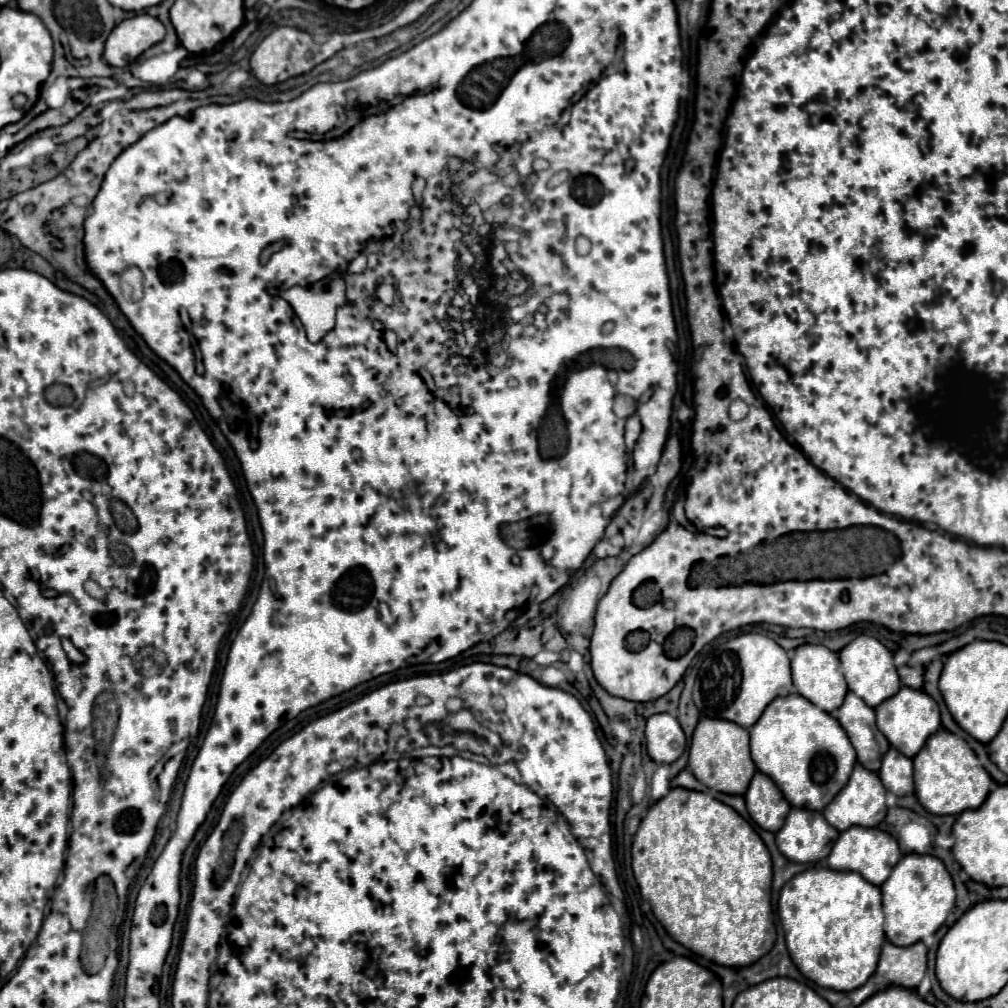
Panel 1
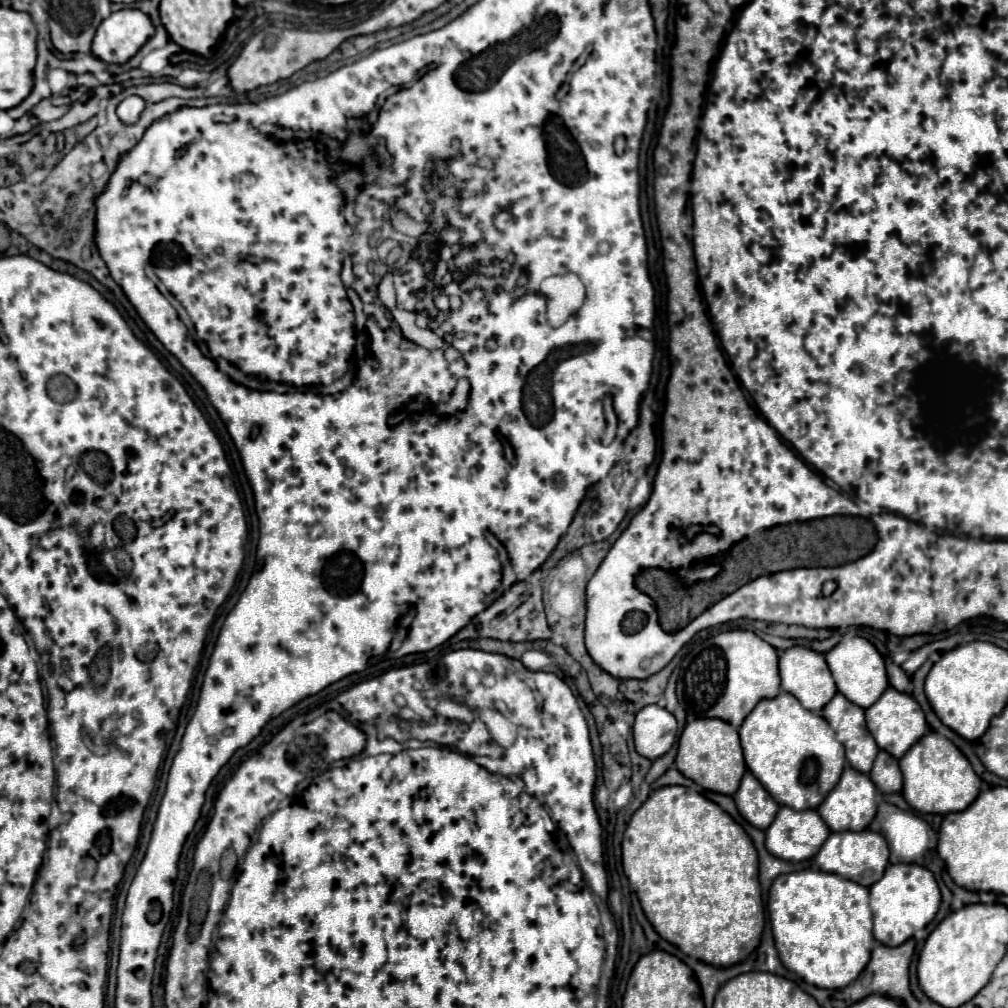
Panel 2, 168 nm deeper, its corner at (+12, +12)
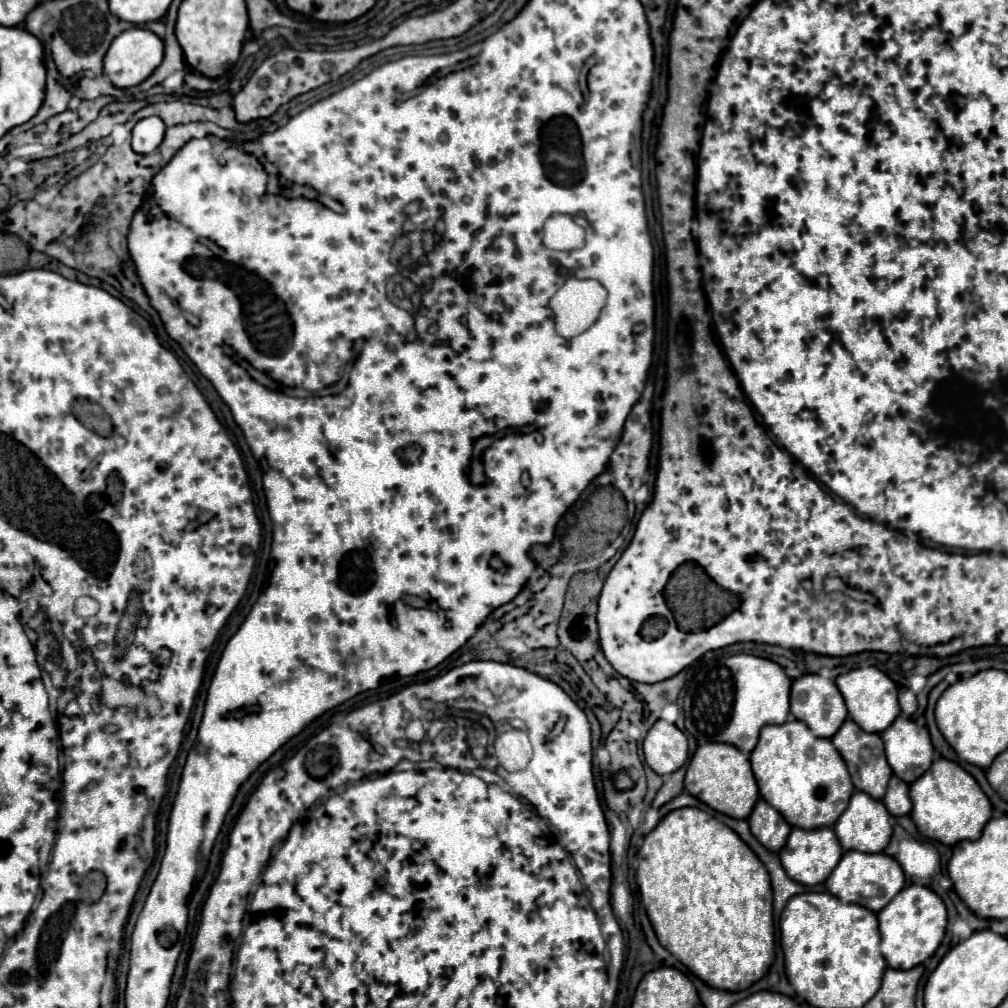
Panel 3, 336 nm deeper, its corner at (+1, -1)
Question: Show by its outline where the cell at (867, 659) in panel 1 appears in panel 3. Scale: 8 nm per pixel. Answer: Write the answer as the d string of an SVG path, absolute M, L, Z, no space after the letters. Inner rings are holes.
M875 667L853 669L853 671L845 673L845 675L839 675L835 679L835 683L837 683L837 687L839 687L839 691L841 691L843 699L845 699L849 717L863 731L881 733L881 731L885 731L885 727L889 727L889 723L893 723L893 719L897 719L901 715L901 707L897 703L897 687L895 687L895 683Z

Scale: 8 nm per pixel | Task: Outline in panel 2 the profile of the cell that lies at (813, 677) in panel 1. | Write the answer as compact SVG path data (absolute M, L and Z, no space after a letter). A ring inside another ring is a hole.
M792 646L780 652L780 680L782 690L794 694L802 702L802 706L814 712L820 712L822 706L826 706L826 702L830 702L830 698L836 694L836 684L824 660L824 654L806 646Z

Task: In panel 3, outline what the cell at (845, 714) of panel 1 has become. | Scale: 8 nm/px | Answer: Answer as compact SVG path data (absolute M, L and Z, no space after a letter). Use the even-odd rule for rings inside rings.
M847 719L831 741L837 747L837 751L841 753L843 761L845 761L849 773L851 773L851 779L853 779L855 789L857 791L865 791L867 795L873 795L873 799L883 799L885 787L887 787L893 771L891 771L891 767L889 767L889 763L885 759L881 737L877 733L863 731L857 723L853 723L851 719Z

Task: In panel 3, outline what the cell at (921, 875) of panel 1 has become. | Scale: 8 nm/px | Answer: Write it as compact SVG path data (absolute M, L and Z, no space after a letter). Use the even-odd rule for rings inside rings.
M909 885L901 889L895 899L877 913L879 931L881 931L881 955L887 961L887 967L907 971L925 963L945 937L947 909L945 903L927 887Z

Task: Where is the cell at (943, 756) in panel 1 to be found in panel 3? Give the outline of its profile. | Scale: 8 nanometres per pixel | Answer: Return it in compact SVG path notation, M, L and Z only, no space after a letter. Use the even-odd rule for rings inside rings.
M939 757L937 761L933 761L929 771L921 775L921 779L917 779L909 789L913 801L911 819L917 825L919 833L943 845L955 845L965 839L979 839L985 823L991 819L993 809L987 795L965 769L949 759Z

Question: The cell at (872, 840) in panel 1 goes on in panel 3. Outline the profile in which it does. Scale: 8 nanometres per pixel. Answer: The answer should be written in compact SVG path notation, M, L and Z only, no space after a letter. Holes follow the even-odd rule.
M847 851L839 865L833 869L829 879L825 881L825 887L831 895L841 899L843 903L857 903L873 913L879 913L885 905L891 903L891 899L903 889L905 875L901 865L885 855L885 853L861 853L861 851Z

